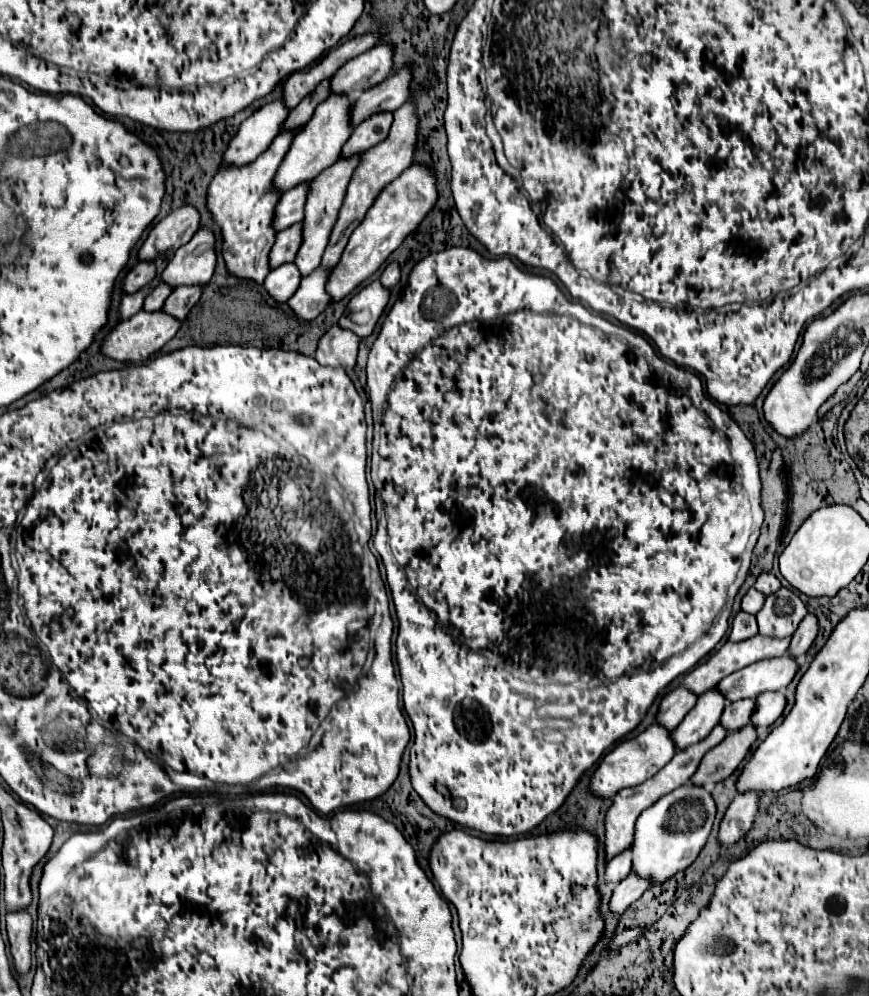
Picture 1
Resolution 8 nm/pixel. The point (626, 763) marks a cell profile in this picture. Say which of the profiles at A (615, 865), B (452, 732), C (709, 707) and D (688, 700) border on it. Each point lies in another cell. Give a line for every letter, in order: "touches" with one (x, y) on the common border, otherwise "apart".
A: apart
B: touches (610, 749)
C: touches (673, 741)
D: touches (663, 726)

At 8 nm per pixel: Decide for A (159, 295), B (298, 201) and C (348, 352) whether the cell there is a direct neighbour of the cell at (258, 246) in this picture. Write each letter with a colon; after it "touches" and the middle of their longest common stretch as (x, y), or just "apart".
A: apart
B: touches (274, 213)
C: apart

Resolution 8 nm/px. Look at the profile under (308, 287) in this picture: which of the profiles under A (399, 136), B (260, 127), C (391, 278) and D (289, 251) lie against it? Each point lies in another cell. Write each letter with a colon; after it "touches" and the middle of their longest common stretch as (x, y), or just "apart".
A: touches (326, 266)
B: apart
C: apart
D: apart

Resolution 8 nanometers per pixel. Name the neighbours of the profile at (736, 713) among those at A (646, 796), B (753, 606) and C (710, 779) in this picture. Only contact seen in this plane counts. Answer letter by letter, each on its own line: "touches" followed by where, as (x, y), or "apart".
A: touches (723, 726)
B: apart
C: touches (740, 728)

